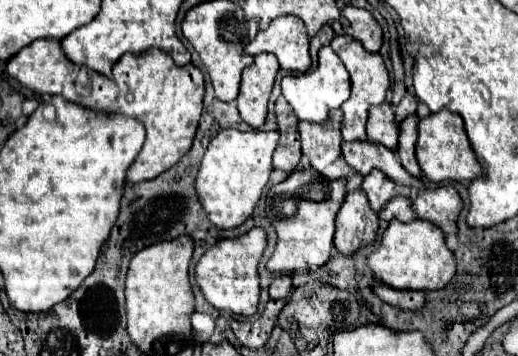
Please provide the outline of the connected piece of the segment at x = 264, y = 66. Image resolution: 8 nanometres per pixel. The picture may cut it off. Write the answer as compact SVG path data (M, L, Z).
M260 54L254 58L254 64L242 72L242 86L240 86L240 94L238 94L236 102L238 102L238 110L240 110L242 120L246 124L250 124L252 128L262 128L262 124L266 122L268 98L270 98L278 70L280 70L280 66L278 66L278 60L274 54Z

